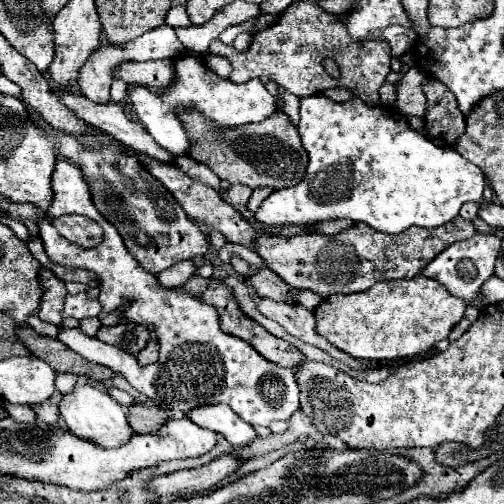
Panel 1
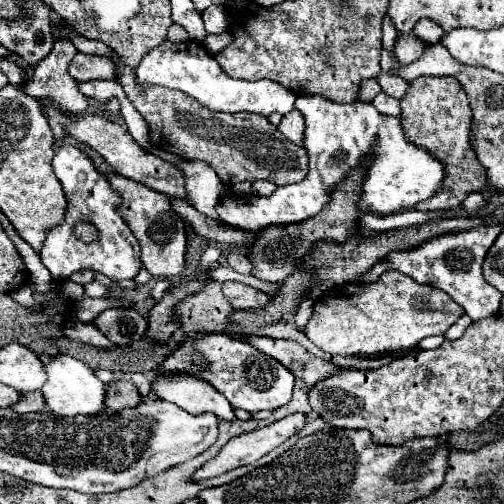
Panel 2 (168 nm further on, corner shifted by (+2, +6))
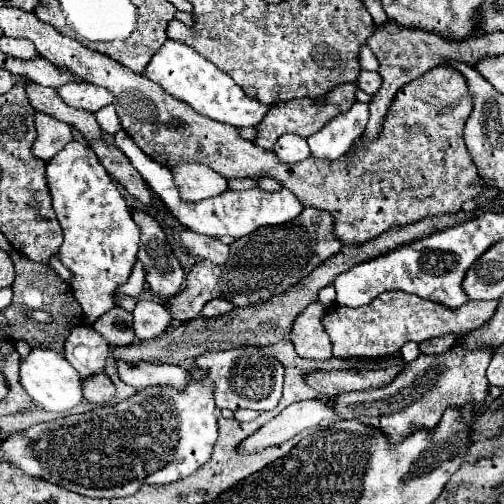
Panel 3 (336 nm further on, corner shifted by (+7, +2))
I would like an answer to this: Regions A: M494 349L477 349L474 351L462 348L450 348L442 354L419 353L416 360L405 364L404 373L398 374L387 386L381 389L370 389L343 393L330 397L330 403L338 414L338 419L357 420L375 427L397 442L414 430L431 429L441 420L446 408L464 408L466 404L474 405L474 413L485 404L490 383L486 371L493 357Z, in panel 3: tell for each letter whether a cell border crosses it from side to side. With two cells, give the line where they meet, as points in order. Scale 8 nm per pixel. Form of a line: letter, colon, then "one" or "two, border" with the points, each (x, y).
A: one

